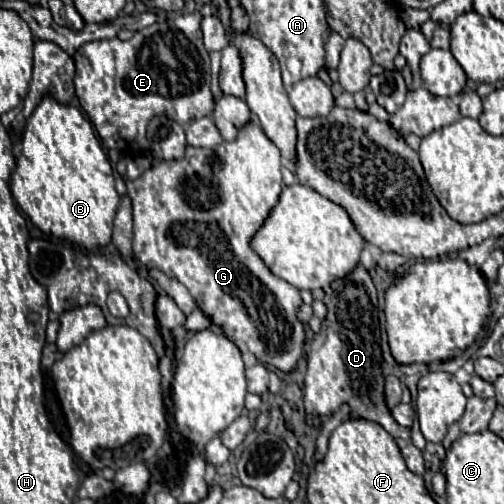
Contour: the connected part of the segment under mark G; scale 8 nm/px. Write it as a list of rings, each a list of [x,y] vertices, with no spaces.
[[[252,118],[238,130],[236,140],[212,150],[188,146],[184,158],[158,162],[140,178],[126,180],[126,188],[134,210],[134,256],[146,268],[156,268],[184,284],[212,324],[220,326],[242,352],[248,350],[262,364],[278,370],[294,370],[304,348],[304,328],[296,318],[296,308],[302,304],[300,292],[274,276],[250,248],[250,238],[262,226],[282,190],[280,150],[264,134],[258,120]]]

